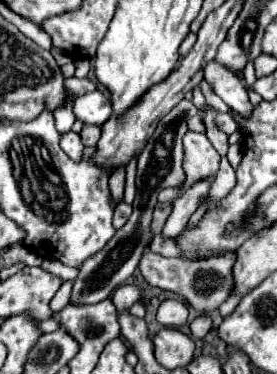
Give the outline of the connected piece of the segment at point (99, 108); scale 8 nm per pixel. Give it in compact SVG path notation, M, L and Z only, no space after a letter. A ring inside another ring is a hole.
M92 91L86 95L76 97L74 101L74 115L84 121L84 125L104 125L108 117L112 117L110 99L106 99L100 91Z

